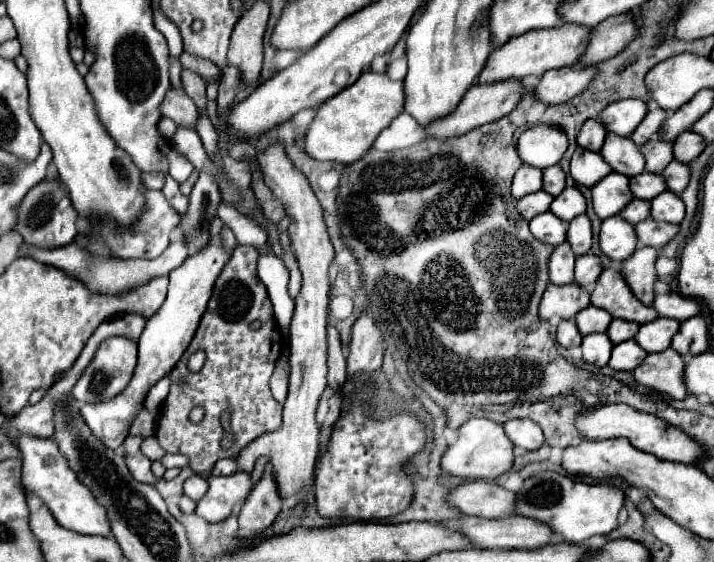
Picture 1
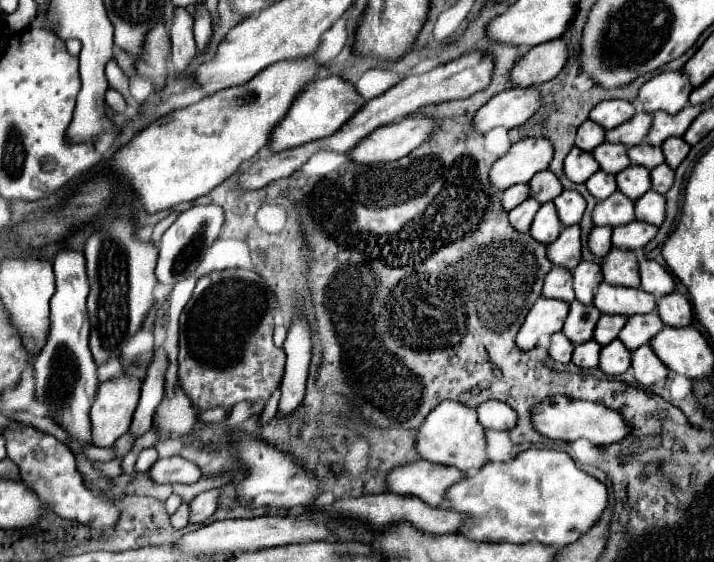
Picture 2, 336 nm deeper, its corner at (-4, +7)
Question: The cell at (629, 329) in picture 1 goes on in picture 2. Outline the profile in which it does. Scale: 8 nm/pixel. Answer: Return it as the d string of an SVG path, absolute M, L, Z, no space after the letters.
M601 315L599 323L595 327L593 339L599 345L609 345L611 341L617 339L617 335L625 327L625 323L627 323L627 317L621 317L621 315Z

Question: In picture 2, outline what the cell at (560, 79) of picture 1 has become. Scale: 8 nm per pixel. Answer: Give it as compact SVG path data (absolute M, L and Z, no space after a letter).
M511 87L485 103L477 111L473 125L479 133L489 131L497 125L513 129L529 121L529 117L533 117L533 111L537 111L537 105L541 105L537 87Z

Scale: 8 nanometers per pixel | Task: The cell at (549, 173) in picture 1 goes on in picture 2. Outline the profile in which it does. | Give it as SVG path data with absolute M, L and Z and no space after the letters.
M541 171L537 173L537 177L533 177L533 181L529 181L531 185L531 193L529 197L541 201L541 203L547 203L547 201L553 201L557 195L561 195L563 187L561 187L561 181L557 179L557 175L553 171Z

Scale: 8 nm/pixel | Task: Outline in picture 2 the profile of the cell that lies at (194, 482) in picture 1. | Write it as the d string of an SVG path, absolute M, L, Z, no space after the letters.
M183 503L183 505L171 515L171 525L173 525L175 529L183 529L183 527L187 527L187 523L189 523L189 503Z

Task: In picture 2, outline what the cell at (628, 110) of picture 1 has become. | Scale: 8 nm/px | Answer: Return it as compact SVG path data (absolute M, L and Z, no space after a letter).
M613 99L613 101L601 101L593 107L591 119L605 129L613 129L625 121L629 121L635 115L635 105L631 101Z

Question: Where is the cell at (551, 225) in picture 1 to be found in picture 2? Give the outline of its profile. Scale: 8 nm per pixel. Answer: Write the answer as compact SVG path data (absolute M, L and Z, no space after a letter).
M549 201L549 203L543 203L541 209L537 211L535 219L533 219L533 225L531 225L531 237L537 239L539 243L545 243L549 245L553 239L559 237L563 225L557 217L557 211L555 211L555 205Z

